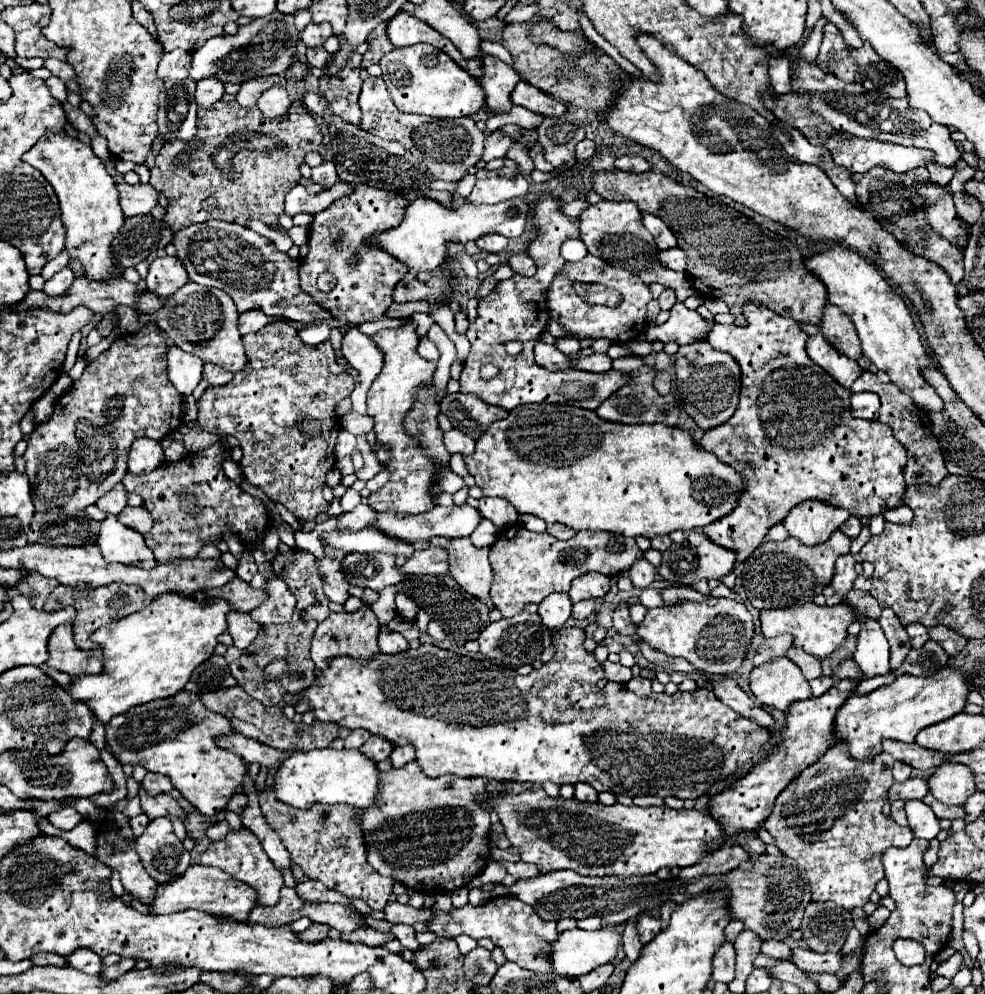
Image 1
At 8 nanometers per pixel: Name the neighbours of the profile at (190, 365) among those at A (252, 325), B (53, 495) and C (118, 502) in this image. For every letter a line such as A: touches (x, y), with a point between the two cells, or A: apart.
A: apart
B: touches (168, 375)
C: apart

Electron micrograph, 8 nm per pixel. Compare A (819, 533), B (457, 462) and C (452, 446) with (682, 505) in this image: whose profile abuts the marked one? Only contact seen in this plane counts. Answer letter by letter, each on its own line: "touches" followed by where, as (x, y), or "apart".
A: apart
B: touches (466, 465)
C: touches (474, 449)

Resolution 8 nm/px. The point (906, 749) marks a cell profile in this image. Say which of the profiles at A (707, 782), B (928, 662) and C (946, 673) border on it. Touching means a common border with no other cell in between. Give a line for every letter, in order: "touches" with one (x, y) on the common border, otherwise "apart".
A: apart
B: apart
C: touches (894, 740)

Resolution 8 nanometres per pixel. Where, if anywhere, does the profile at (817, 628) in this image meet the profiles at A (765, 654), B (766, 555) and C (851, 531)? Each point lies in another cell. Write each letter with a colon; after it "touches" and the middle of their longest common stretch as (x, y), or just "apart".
A: touches (782, 634)
B: touches (787, 606)
C: apart

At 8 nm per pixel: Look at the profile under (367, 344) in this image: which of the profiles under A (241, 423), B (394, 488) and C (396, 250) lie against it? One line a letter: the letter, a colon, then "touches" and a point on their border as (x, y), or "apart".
A: touches (353, 388)
B: touches (377, 374)
C: apart

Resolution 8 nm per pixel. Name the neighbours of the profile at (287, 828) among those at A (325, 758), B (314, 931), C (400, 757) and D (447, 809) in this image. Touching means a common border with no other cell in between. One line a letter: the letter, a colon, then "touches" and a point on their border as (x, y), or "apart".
A: touches (312, 805)
B: apart
C: apart
D: touches (366, 851)

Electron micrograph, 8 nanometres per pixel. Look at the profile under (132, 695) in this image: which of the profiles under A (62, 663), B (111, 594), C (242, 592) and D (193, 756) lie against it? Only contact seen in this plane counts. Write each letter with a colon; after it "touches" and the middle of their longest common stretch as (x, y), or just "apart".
A: touches (95, 674)
B: touches (99, 628)
C: touches (218, 599)
D: touches (142, 703)

